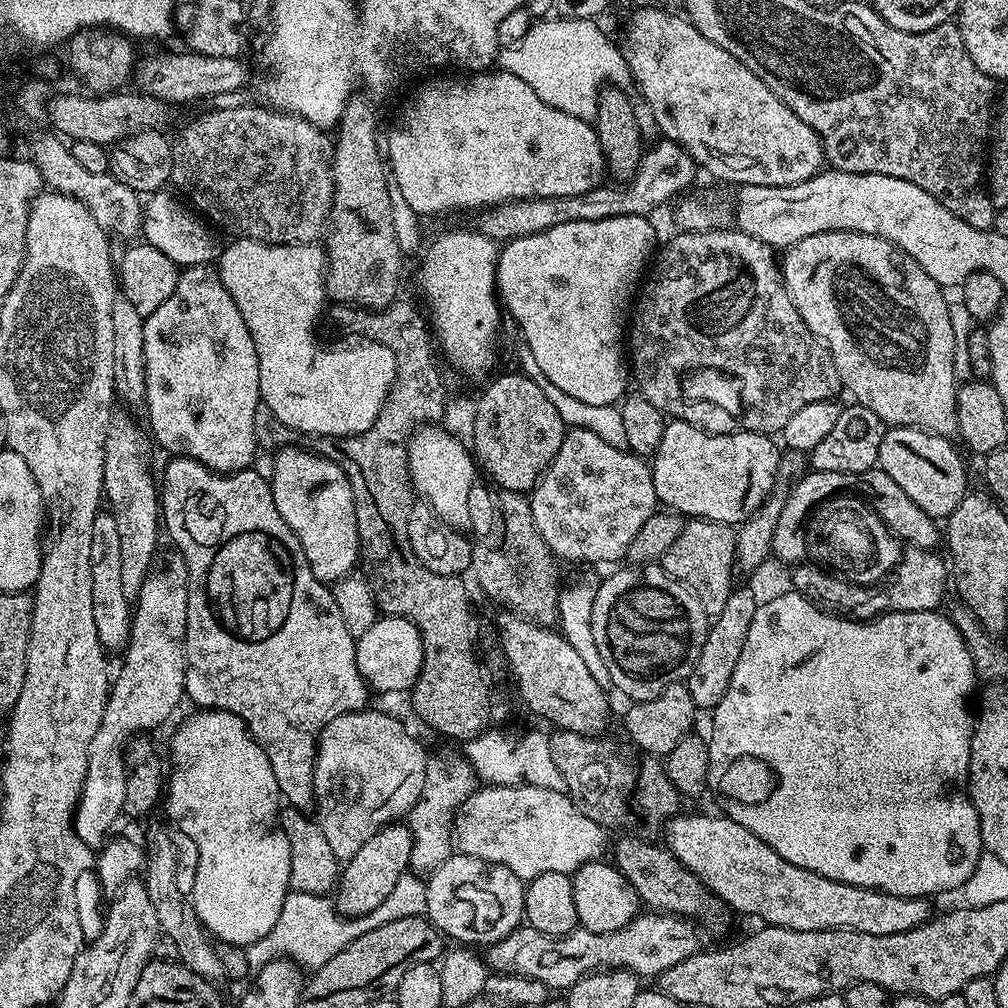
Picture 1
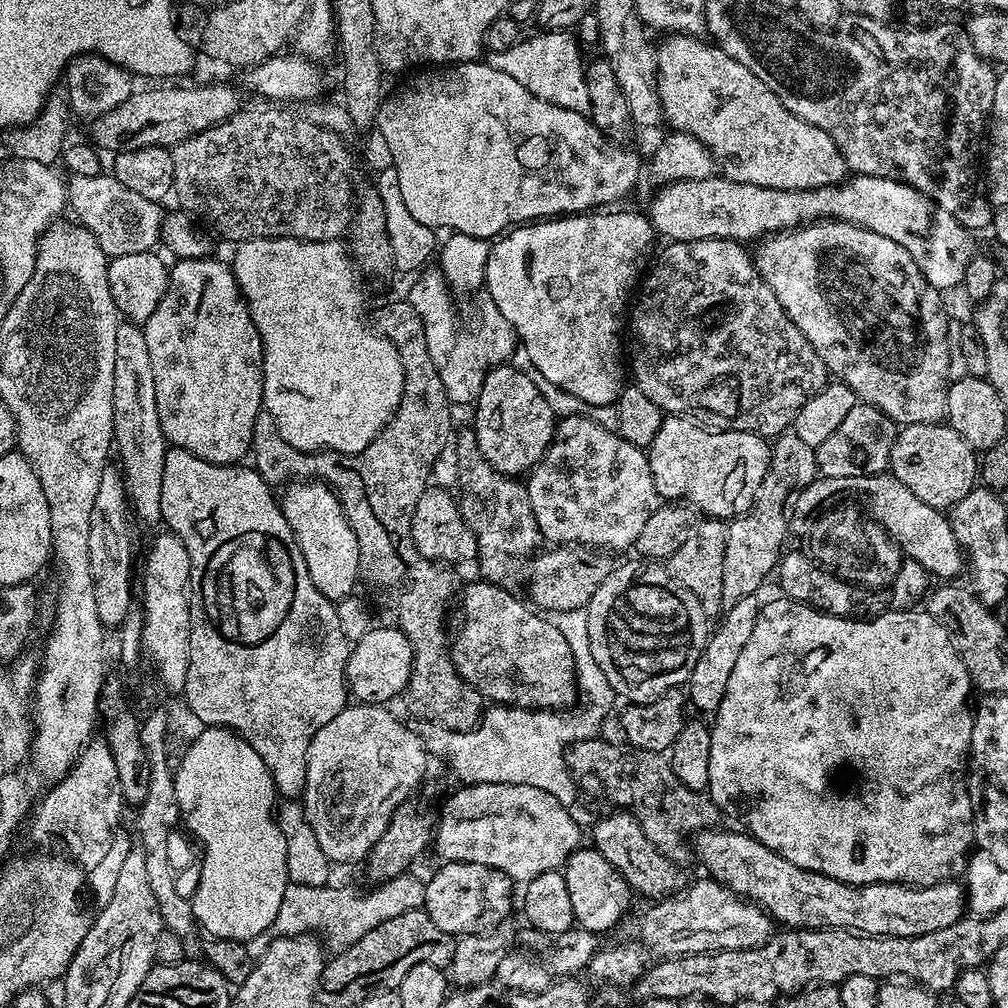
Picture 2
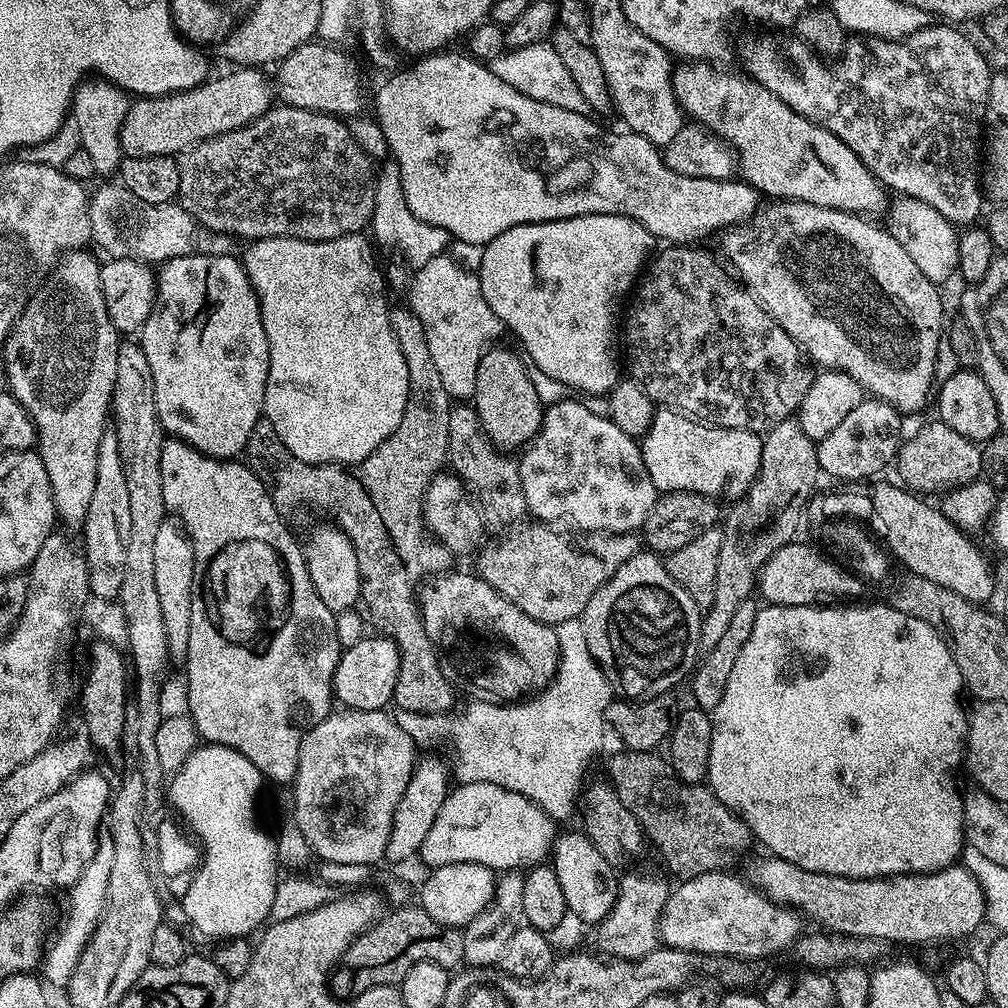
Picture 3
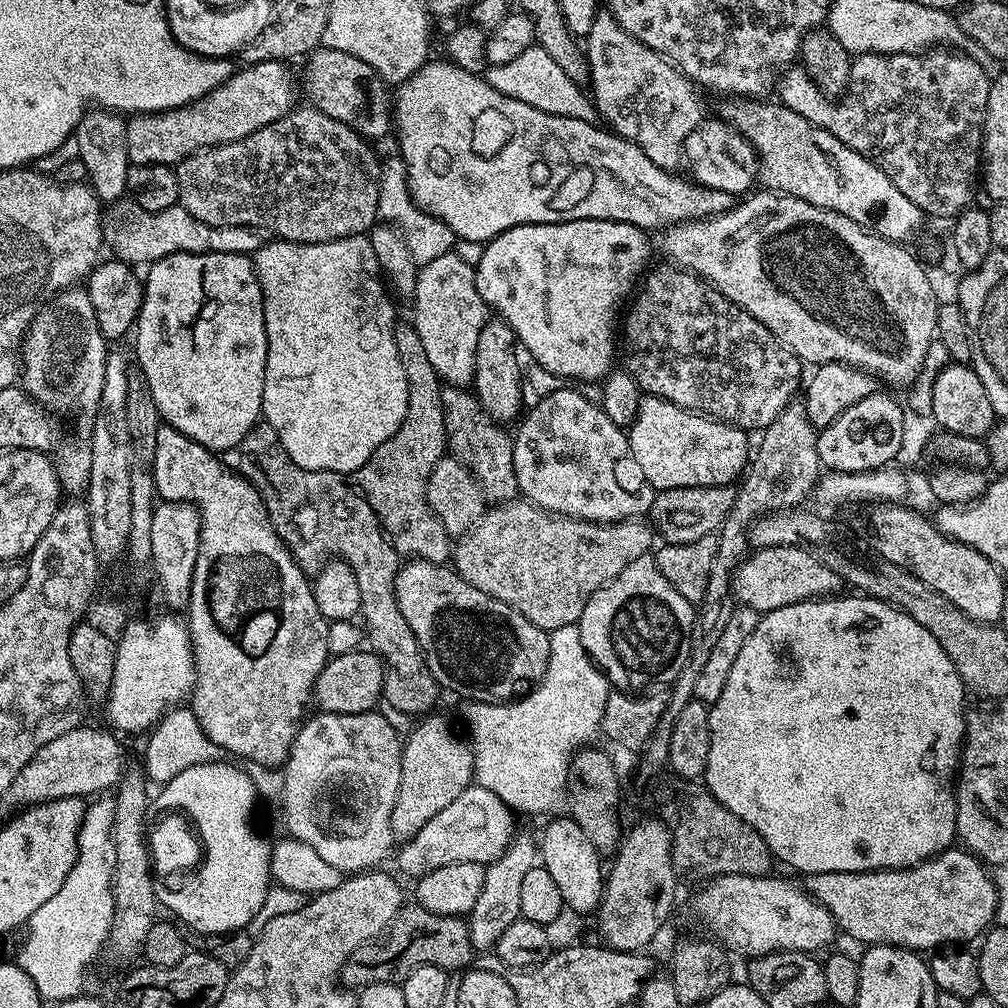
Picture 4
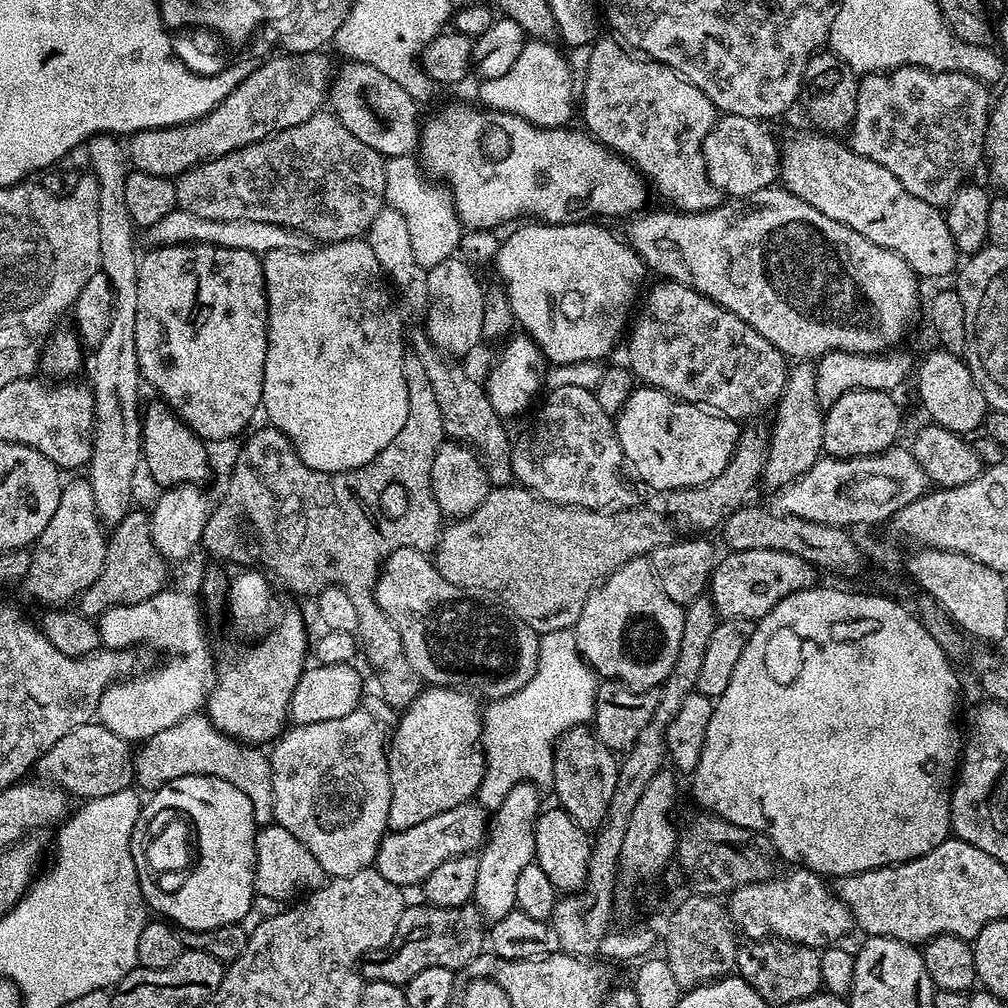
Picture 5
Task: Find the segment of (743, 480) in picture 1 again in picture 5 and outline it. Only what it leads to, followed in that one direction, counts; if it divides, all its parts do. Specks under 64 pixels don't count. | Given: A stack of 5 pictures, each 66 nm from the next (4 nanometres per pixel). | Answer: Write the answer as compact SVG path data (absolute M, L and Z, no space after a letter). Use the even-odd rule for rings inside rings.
M647 386L633 387L626 406L614 421L625 461L632 463L633 470L661 494L718 478L726 470L742 431L737 421Z

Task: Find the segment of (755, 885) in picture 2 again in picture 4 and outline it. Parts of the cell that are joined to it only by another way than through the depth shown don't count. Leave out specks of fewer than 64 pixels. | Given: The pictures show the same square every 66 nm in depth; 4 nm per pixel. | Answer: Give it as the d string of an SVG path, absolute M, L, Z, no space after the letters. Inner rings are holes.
M953 846L949 848L948 851L941 852L939 856L931 860L924 860L921 864L916 864L912 868L886 868L883 872L814 872L805 875L802 883L804 889L806 889L818 903L822 906L826 906L826 910L830 910L830 914L836 920L837 929L839 929L843 935L845 932L846 935L853 936L856 940L861 940L864 946L893 944L896 948L911 948L913 950L932 948L931 950L936 950L941 946L963 945L965 943L963 940L972 940L975 936L977 936L977 938L983 937L985 933L989 931L990 925L996 918L996 902L998 897L993 873L991 871L987 872L987 870L989 871L985 861L981 860L979 856Z

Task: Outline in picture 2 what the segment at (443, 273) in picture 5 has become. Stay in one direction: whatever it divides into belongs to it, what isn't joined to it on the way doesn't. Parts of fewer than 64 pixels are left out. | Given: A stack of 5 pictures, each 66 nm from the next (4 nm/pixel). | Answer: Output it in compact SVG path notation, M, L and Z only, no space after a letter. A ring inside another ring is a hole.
M430 266L423 269L416 277L406 299L410 302L425 327L426 347L429 355L437 367L438 378L446 389L450 404L471 405L475 403L482 390L485 374L498 365L511 361L513 352L519 344L517 332L501 310L492 300L481 299L478 306L476 320L470 324L466 320L456 317L455 297L445 282L439 267Z

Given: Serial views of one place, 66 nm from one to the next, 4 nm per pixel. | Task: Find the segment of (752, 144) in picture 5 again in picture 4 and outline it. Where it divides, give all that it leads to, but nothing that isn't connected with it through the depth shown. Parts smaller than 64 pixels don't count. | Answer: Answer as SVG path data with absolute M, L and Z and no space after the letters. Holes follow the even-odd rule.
M705 118L684 143L684 160L692 167L691 177L704 188L722 190L733 196L745 195L759 177L759 161L752 144L737 128L719 118Z

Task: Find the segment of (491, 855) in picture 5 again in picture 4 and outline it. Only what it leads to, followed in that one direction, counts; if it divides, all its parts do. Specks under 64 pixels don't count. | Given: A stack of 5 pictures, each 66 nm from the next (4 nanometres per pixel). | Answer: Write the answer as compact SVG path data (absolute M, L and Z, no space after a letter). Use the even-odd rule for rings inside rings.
M517 835L508 848L492 864L484 870L482 894L478 894L478 902L474 902L472 911L468 913L468 929L473 949L495 949L498 938L510 926L510 922L521 919L522 877L538 864L538 844L528 836Z

